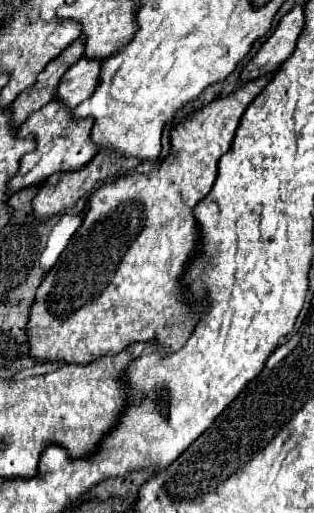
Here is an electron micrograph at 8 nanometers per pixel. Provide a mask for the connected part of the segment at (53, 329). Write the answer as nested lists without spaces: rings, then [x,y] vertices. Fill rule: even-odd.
[[[271,75],[243,85],[223,99],[217,97],[183,121],[171,133],[171,151],[169,157],[163,159],[161,169],[147,175],[131,173],[113,183],[105,183],[91,195],[81,227],[37,287],[37,299],[29,309],[25,333],[33,361],[87,365],[101,355],[121,353],[133,341],[151,341],[161,355],[171,355],[187,341],[191,327],[199,319],[199,313],[179,301],[179,275],[197,241],[197,223],[191,211],[211,191],[217,161],[229,151],[243,111],[269,79]]]

